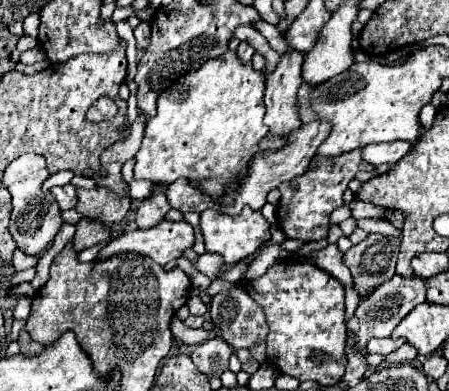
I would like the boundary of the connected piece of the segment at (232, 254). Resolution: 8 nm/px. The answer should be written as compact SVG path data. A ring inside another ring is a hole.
M204 210L200 214L200 228L206 244L206 252L220 254L224 258L226 266L232 266L252 254L256 254L264 242L270 240L270 224L258 210L242 210L236 216L228 216L222 210Z

